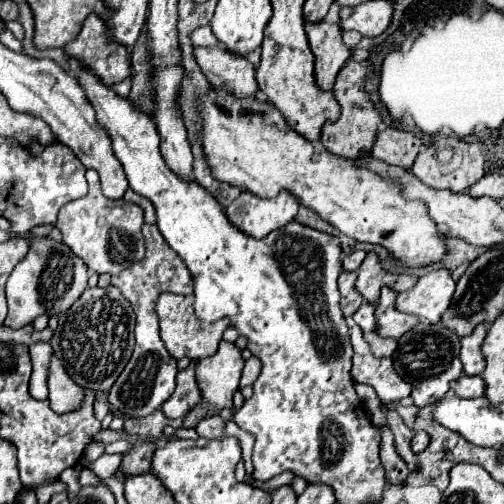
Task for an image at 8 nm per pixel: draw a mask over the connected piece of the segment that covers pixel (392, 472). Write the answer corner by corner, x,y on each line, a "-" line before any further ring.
380,427
380,433
382,433
382,441
380,441
380,461
382,461
382,467
386,471
386,477
392,483
402,483
408,477
410,469
402,461
402,457
396,453
394,439
392,439
390,429
388,427

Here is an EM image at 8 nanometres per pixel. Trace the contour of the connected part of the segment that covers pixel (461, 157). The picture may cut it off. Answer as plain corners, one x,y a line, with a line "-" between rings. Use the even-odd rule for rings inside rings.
442,139
426,149
420,151
420,157
416,157
412,165
412,173
424,183
424,185
438,185
434,189
452,189
454,193
464,191
466,187
474,185
484,175
484,157
480,153
480,143
466,143
458,139

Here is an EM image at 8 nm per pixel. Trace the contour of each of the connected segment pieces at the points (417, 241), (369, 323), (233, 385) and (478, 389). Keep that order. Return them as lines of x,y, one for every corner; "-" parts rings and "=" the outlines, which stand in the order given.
212,89
208,95
202,97
200,115
204,119
204,135
202,135
204,155
216,179
236,185
242,191
250,191
258,197
276,197
282,189
286,189
292,195
296,195
302,205
316,211
324,221
332,223
348,237
356,241
384,245
394,257
398,257
408,267
420,267
442,259
444,255
442,233
438,231
436,223
428,217
426,205
422,201
404,199
402,191
396,189
396,185
392,185
390,181
382,179
380,175
368,169
354,167
352,161
344,157
336,157
328,151
318,153
308,139
288,129
288,123
284,121
284,115
278,109
274,109
260,97
236,99
230,93
220,93
218,89
=
364,303
356,313
354,313
354,321
362,327
364,333
376,333
376,317
374,317
376,307
=
228,341
220,343
220,349
216,351
216,355
200,359
198,361
198,369
196,369
196,379
200,383
200,391
202,391
202,403
196,405
196,409
192,409
186,419
184,419
184,427
196,427
196,423
200,419
204,419
204,411
208,407
208,415
210,413
218,413
222,407
232,407
232,395
238,389
240,383
240,375
242,375
242,367
244,367
244,359
242,359
242,351
=
460,375
456,381
450,383
450,389
464,399
474,399
474,397
482,397
484,395
484,381
482,377
470,377
470,375

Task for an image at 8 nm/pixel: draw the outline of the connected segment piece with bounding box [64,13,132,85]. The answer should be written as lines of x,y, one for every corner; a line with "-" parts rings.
96,13
84,21
80,35
70,41
64,51
90,67
106,85
120,83
132,73
128,47
108,37
108,23
96,17

